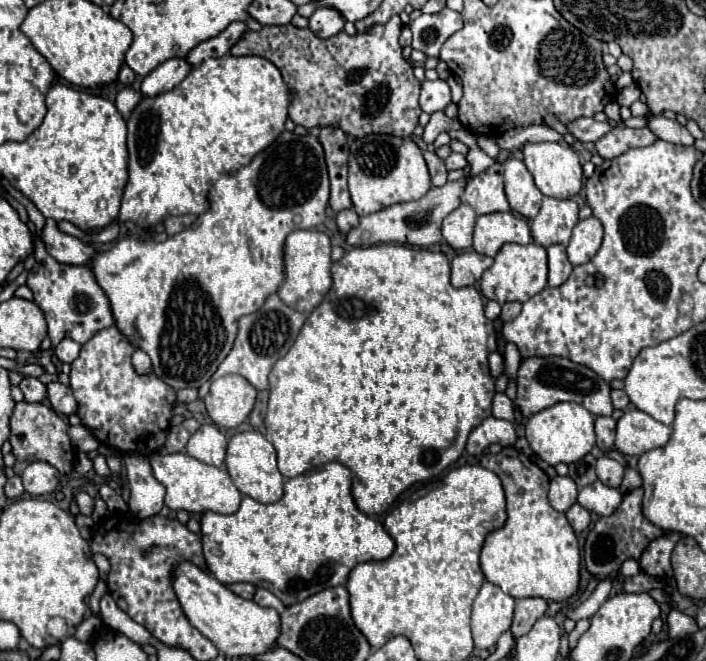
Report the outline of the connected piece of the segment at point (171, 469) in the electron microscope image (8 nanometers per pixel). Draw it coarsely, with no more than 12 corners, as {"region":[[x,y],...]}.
{"region":[[185,452],[153,454],[171,510],[233,514],[227,470]]}

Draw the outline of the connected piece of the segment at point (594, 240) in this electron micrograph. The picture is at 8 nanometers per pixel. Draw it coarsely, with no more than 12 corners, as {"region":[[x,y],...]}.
{"region":[[597,218],[573,228],[567,256],[573,266],[589,262],[603,240]]}

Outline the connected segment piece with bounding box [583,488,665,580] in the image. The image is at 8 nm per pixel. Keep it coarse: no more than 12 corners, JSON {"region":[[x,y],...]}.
{"region":[[643,488],[599,518],[583,546],[597,580],[617,580],[625,560],[639,560],[665,536],[641,512]]}

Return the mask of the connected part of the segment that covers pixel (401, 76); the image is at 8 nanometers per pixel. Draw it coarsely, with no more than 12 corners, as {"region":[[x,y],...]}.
{"region":[[399,16],[327,40],[247,30],[233,56],[279,68],[289,118],[409,138],[421,82]]}

